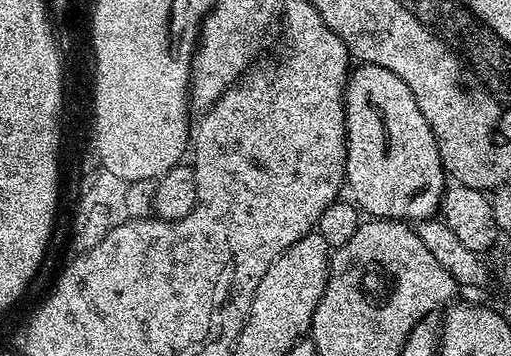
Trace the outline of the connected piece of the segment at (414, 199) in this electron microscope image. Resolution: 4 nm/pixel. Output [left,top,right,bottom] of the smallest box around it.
[343,64,449,223]

